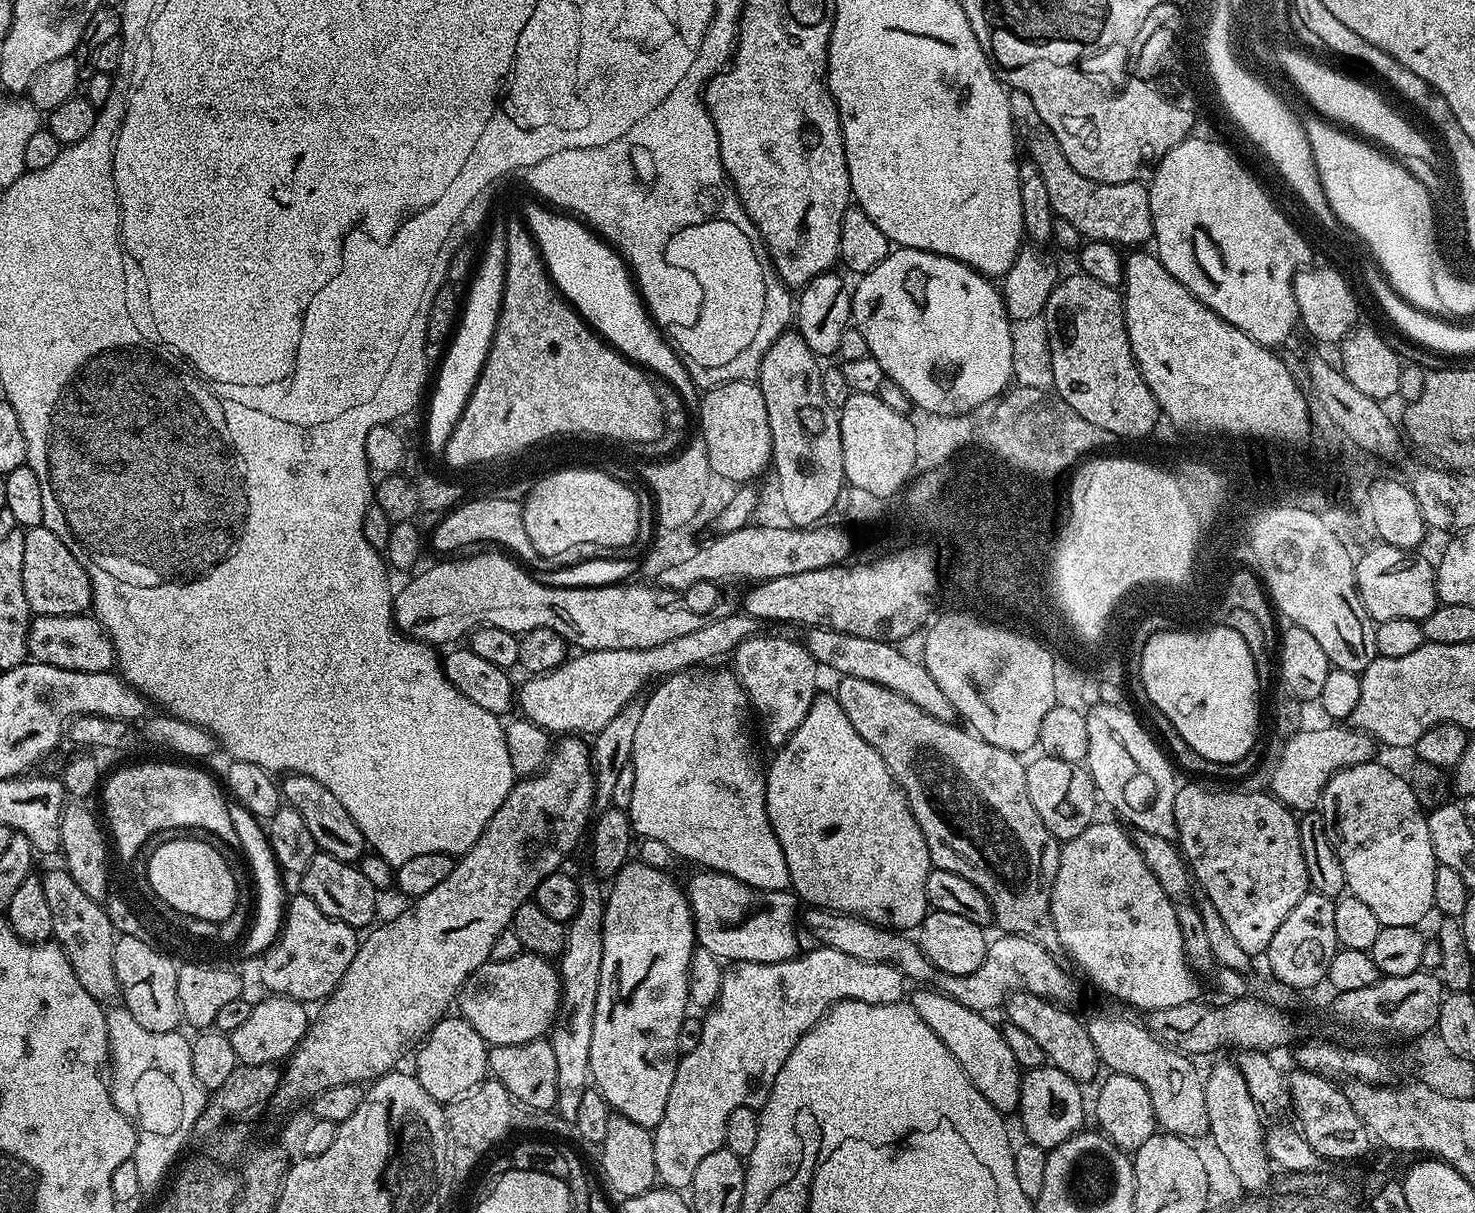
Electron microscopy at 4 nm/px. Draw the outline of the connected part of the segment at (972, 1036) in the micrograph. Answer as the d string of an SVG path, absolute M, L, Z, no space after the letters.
M920 986L917 992L910 996L910 1003L914 1011L928 1026L938 1034L942 1046L954 1054L958 1066L970 1078L982 1098L990 1102L1001 1114L1015 1113L1020 1107L1020 1078L1022 1069L1018 1062L1014 1062L1014 1054L1010 1046L1006 1046L1006 1038L999 1027L988 1021L989 1017L983 1012L970 1010L970 1006L962 1006L954 998L931 986Z

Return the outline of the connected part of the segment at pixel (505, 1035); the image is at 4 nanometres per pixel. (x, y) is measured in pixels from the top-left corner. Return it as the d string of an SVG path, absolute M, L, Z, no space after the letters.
M521 951L509 960L491 959L478 966L460 988L458 1012L478 1030L478 1034L482 1034L485 1044L521 1044L541 1039L551 1029L559 1004L557 965L549 957Z

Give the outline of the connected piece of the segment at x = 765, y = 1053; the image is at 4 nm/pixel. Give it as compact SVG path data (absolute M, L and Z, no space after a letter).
M816 946L813 949L813 952L805 951L786 962L770 962L769 964L763 964L762 962L732 962L725 967L722 986L716 1003L707 1009L706 1015L703 1017L702 1038L698 1038L698 1046L694 1046L694 1050L685 1052L679 1057L676 1073L674 1074L674 1086L670 1086L670 1094L666 1098L666 1114L662 1114L662 1122L658 1122L658 1126L652 1132L656 1179L663 1187L677 1190L691 1189L694 1170L698 1170L702 1158L706 1158L708 1155L714 1154L714 1150L724 1147L726 1118L730 1118L730 1113L739 1108L754 1108L757 1110L763 1108L768 1100L770 1090L774 1086L774 1078L778 1078L778 1070L782 1070L782 1066L786 1062L786 1058L790 1058L794 1046L804 1037L806 1032L809 1032L823 1018L824 1013L833 1004L841 1004L843 1000L861 1000L871 1004L899 1004L905 999L904 987L906 987L906 981L893 964L862 962L862 958L850 958L850 954L842 954L842 950L834 950L823 946Z

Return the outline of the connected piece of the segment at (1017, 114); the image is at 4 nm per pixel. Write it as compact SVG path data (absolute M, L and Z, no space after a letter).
M1012 90L1009 91L1008 101L1010 102L1012 129L1016 132L1023 151L1024 148L1028 151L1027 159L1032 160L1034 166L1038 166L1038 174L1042 174L1042 182L1046 182L1046 190L1050 194L1050 206L1057 217L1070 222L1070 226L1074 226L1074 230L1078 230L1085 241L1105 240L1106 243L1117 246L1125 246L1124 244L1132 244L1128 246L1147 245L1144 243L1152 240L1152 215L1150 214L1150 198L1147 187L1138 180L1121 184L1103 184L1078 174L1078 170L1074 170L1074 166L1070 166L1070 162L1066 162L1066 154L1062 154L1062 150L1058 146L1058 138L1054 138L1054 134L1046 126L1046 122L1042 122L1042 117L1039 116L1030 94Z

